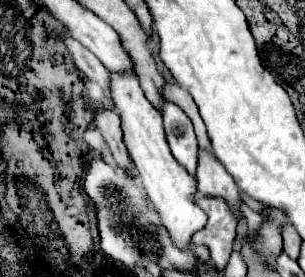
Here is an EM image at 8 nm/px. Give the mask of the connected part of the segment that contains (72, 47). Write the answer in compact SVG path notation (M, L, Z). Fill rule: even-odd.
M62 36L64 38L64 48L66 52L72 56L72 62L74 66L84 72L88 78L100 82L104 88L108 88L108 70L102 66L102 62L88 50L84 48L82 44L78 44L78 40L74 40L72 36Z

